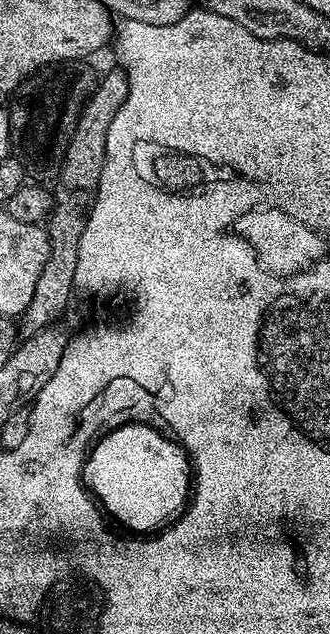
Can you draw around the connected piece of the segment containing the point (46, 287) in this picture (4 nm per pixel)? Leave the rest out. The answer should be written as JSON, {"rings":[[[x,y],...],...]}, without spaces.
{"rings":[[[65,202],[67,210],[59,210],[59,216],[48,216],[49,255],[43,272],[39,272],[39,281],[35,283],[35,296],[27,304],[24,314],[20,315],[19,326],[26,335],[39,334],[48,330],[53,321],[65,310],[69,302],[69,293],[75,290],[75,268],[79,264],[79,244],[83,236],[84,224],[81,222],[81,206],[77,202]]]}

